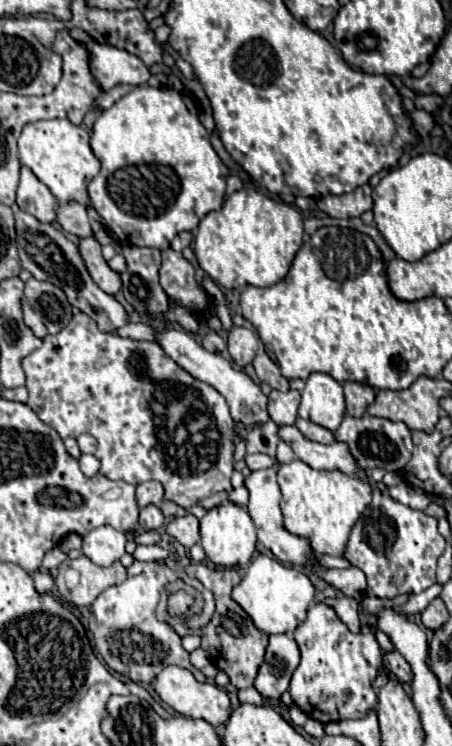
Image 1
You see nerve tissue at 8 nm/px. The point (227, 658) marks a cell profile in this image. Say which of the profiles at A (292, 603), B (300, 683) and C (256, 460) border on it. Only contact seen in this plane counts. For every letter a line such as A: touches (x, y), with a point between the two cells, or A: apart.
A: touches (243, 608)
B: apart
C: apart

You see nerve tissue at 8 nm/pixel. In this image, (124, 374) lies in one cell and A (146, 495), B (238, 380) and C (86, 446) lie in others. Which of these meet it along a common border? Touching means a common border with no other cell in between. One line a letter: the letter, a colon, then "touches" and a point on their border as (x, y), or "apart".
A: touches (155, 480)
B: touches (198, 379)
C: touches (93, 436)

